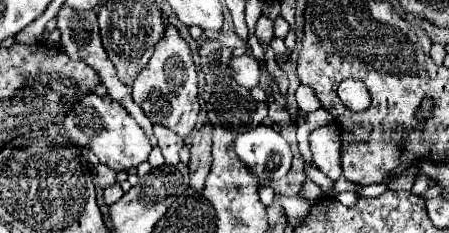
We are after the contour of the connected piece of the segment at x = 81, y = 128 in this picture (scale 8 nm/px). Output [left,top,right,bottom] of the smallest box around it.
[63,93,151,171]

